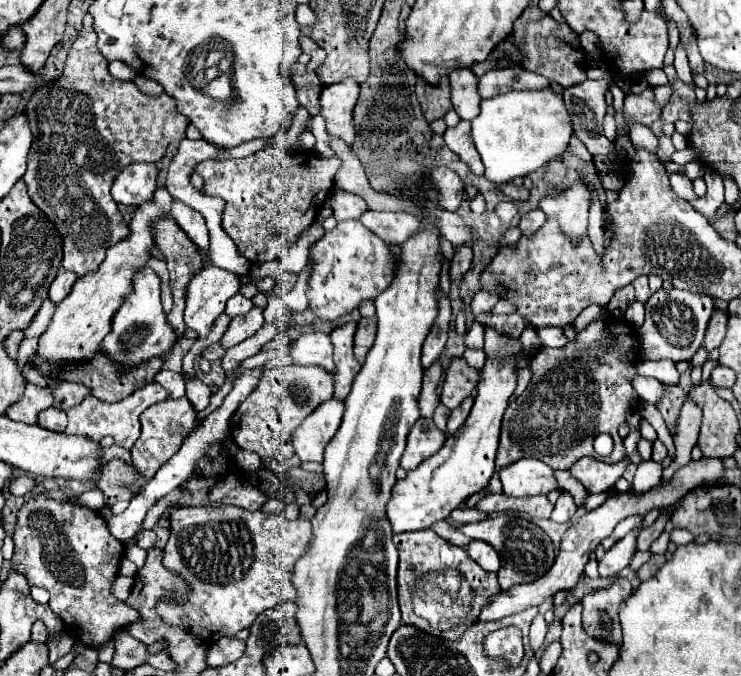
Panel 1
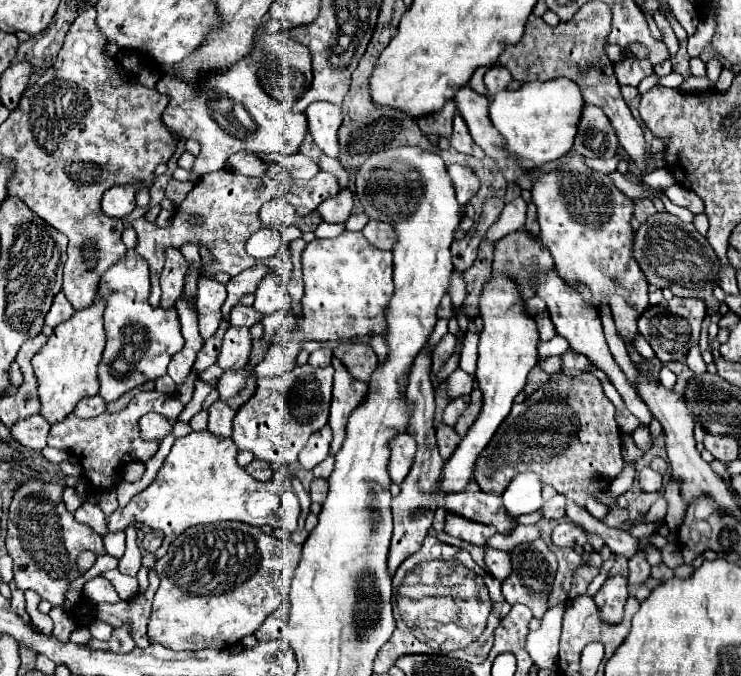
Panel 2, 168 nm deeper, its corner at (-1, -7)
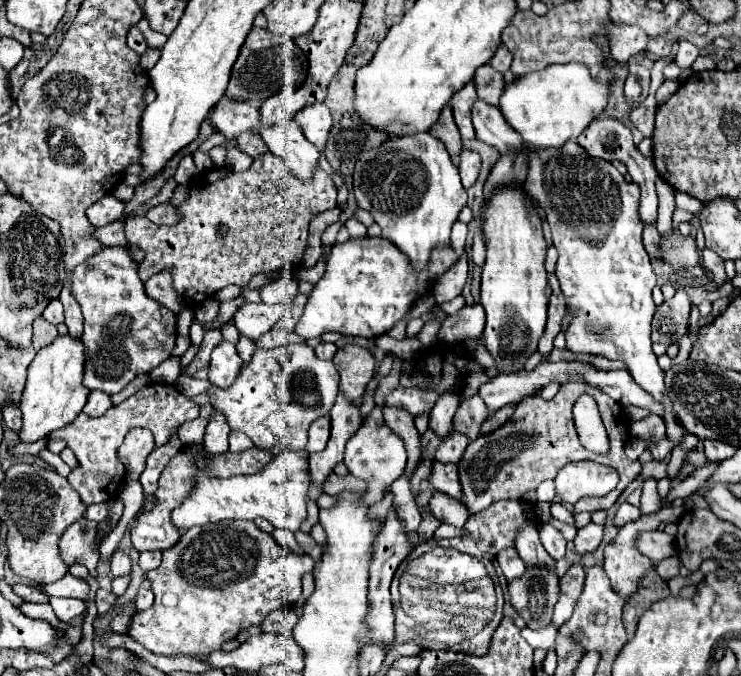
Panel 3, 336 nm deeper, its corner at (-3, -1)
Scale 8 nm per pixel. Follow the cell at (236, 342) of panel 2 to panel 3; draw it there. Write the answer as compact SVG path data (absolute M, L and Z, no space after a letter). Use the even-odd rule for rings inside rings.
M221 342L213 352L211 352L211 362L209 362L209 382L217 388L229 388L237 374L241 372L241 358L237 356L235 344Z

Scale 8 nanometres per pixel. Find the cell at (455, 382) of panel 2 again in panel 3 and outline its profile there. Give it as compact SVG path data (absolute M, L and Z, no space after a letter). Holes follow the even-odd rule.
M443 394L443 398L439 398L439 402L435 404L435 408L429 414L429 428L443 440L451 434L453 430L453 414L459 406L459 398L455 398L455 394Z

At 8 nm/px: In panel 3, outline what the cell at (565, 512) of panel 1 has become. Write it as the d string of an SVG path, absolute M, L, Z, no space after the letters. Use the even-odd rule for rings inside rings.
M541 524L539 526L539 538L541 538L541 544L551 558L559 560L565 556L565 544L567 542L557 528L553 528L551 524Z

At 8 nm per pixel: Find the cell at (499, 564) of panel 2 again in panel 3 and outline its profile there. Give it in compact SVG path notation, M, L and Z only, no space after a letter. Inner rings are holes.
M515 548L503 550L503 554L499 554L497 562L499 562L499 566L501 566L503 576L507 578L507 582L517 580L517 578L521 578L521 576L525 574L525 564L523 564L523 560L519 558L519 554L517 554Z

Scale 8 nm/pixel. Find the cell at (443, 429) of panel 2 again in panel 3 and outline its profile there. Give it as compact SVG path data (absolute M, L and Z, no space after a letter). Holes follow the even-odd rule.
M451 432L451 438L447 438L447 442L441 442L441 446L437 448L435 460L445 462L445 464L447 464L447 462L457 464L457 462L461 460L461 456L463 456L467 444L469 444L469 438L467 438L467 436Z

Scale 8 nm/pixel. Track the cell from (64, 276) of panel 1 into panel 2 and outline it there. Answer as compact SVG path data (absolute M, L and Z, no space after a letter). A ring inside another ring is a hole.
M59 292L59 294L55 296L55 300L53 300L51 310L49 310L47 316L45 316L45 324L47 324L49 328L55 328L55 326L61 324L63 320L67 320L67 316L71 316L71 314L73 314L73 306L71 306L69 300L65 298L65 292Z

